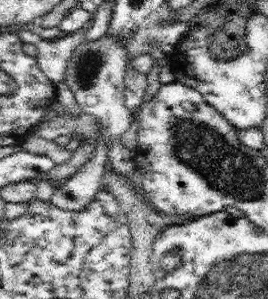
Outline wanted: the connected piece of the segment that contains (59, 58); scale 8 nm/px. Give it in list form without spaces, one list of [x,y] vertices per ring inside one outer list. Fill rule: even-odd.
[[[92,16],[84,27],[75,33],[66,33],[63,38],[52,40],[41,40],[35,45],[37,47],[36,60],[38,61],[39,69],[45,73],[45,77],[58,84],[63,82],[65,78],[65,70],[67,70],[67,59],[79,45],[79,42],[85,40],[85,33],[93,24],[94,17]]]

